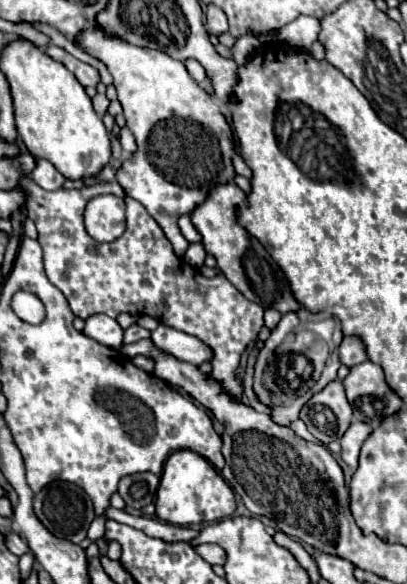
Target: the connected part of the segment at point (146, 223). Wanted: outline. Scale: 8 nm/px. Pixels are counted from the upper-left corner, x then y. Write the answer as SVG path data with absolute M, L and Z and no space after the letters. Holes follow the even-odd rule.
M23 177L19 187L27 189L27 217L35 221L39 231L47 277L63 291L77 317L87 319L101 311L109 317L117 317L119 313L149 315L163 325L201 339L213 351L207 377L219 381L227 395L241 401L243 385L237 379L237 369L247 345L257 339L257 333L263 327L261 305L245 299L223 273L207 279L197 267L177 257L157 221L139 201L127 197L117 181L95 183L71 191L45 191L29 177ZM105 193L121 195L127 203L127 231L111 243L91 239L83 225L87 201Z

